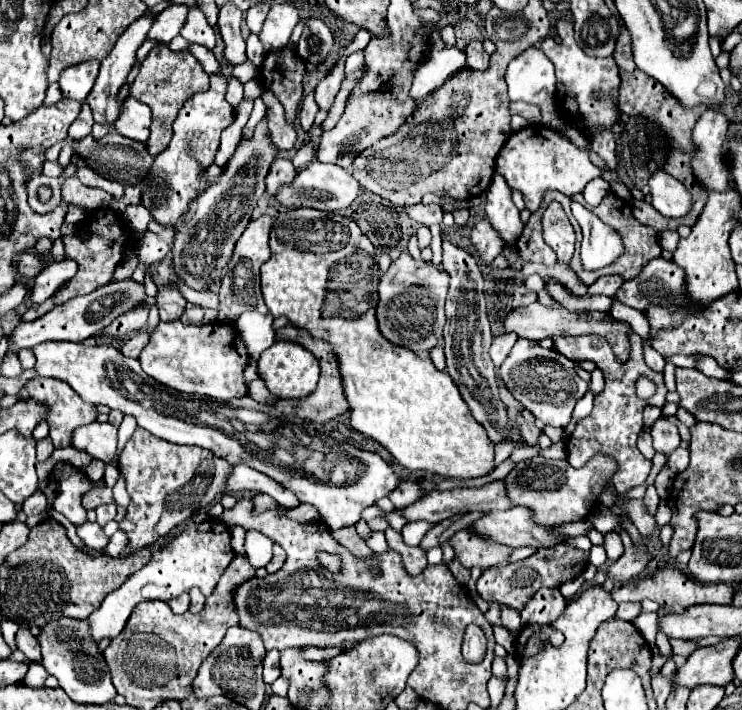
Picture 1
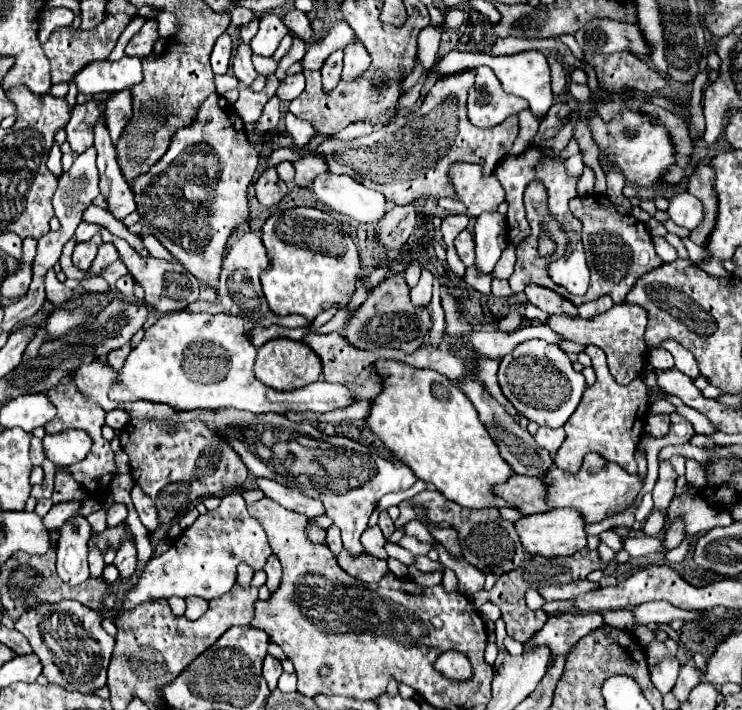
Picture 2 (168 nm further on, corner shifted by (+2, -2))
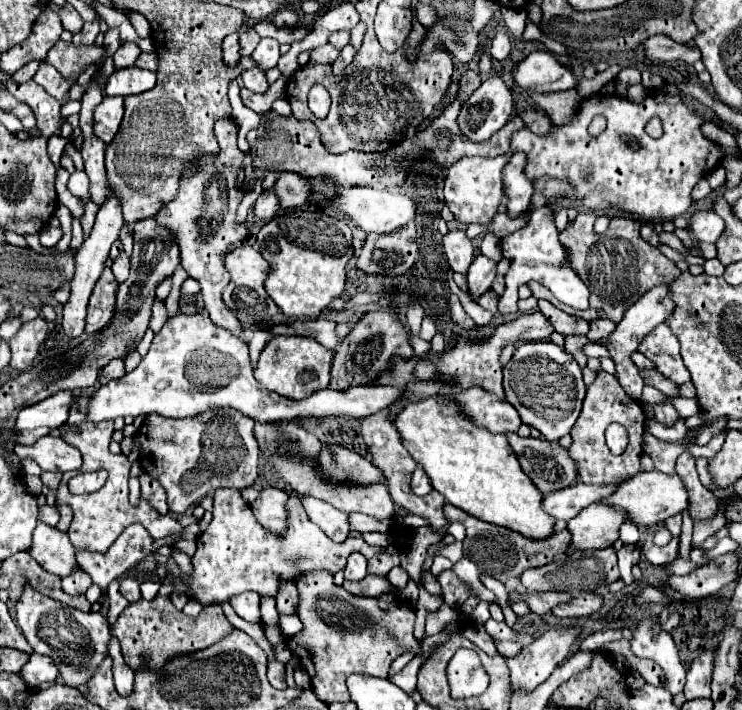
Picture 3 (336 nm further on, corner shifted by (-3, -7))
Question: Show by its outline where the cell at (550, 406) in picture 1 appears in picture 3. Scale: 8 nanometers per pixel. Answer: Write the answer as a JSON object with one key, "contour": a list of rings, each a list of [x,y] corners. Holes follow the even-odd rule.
{"contour":[[[553,342],[521,344],[503,368],[503,390],[505,398],[519,410],[523,424],[537,428],[549,442],[557,442],[571,432],[585,398],[579,364]]]}

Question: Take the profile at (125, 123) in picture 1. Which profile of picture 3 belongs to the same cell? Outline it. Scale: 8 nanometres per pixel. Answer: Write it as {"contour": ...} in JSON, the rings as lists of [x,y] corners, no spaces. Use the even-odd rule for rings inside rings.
{"contour":[[[103,96],[103,102],[93,110],[93,134],[109,144],[123,120],[123,98]]]}

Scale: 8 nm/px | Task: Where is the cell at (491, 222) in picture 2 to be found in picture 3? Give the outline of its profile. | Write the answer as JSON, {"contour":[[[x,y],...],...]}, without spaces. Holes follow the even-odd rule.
{"contour":[[[479,254],[469,272],[467,272],[467,286],[469,286],[469,296],[473,302],[479,300],[479,296],[483,296],[489,288],[491,288],[491,282],[495,278],[495,262],[485,258],[483,254]]]}

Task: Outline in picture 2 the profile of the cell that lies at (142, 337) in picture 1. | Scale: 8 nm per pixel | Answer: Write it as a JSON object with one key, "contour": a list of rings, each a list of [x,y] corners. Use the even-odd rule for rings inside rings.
{"contour":[[[126,343],[124,347],[120,347],[120,349],[112,351],[112,353],[108,353],[108,359],[106,359],[106,361],[108,361],[108,363],[112,363],[112,367],[114,367],[116,371],[120,371],[130,351],[132,351],[132,347],[130,347],[130,343]]]}

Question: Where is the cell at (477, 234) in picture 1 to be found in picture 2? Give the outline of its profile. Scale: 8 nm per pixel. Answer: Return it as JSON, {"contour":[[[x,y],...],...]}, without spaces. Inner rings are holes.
{"contour":[[[462,231],[458,237],[456,237],[456,251],[460,255],[460,259],[464,261],[466,267],[472,267],[474,261],[476,261],[476,245],[474,245],[474,233],[470,231]]]}

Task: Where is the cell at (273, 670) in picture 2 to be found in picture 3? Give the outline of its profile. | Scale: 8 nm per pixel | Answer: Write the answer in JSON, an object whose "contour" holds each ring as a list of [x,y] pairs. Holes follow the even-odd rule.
{"contour":[[[277,660],[269,662],[267,678],[273,684],[273,688],[277,688],[277,690],[285,690],[287,688],[287,684],[285,684],[285,666],[281,662],[277,662]]]}

